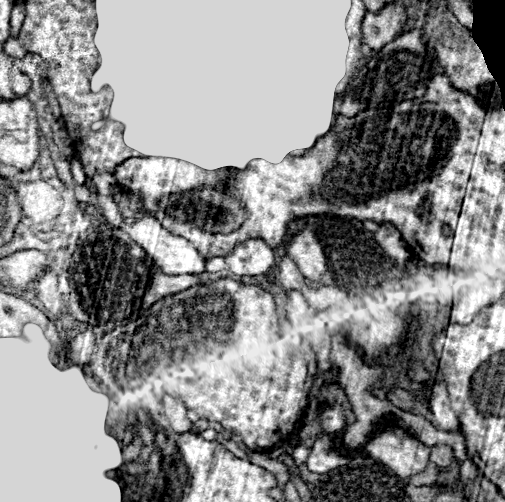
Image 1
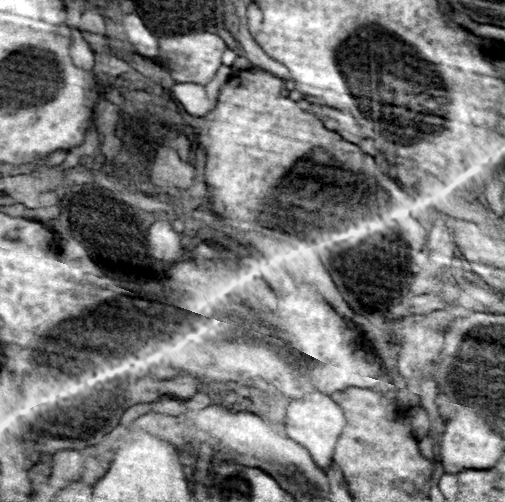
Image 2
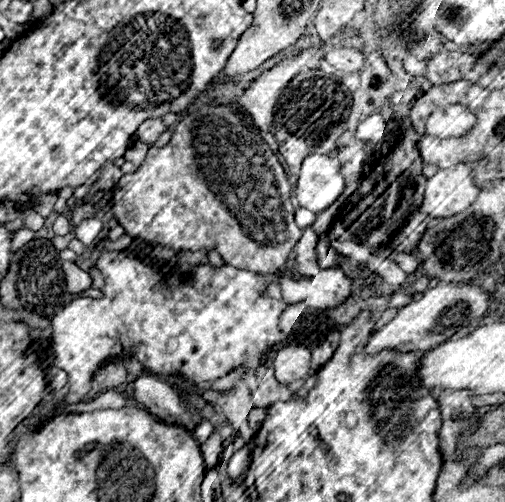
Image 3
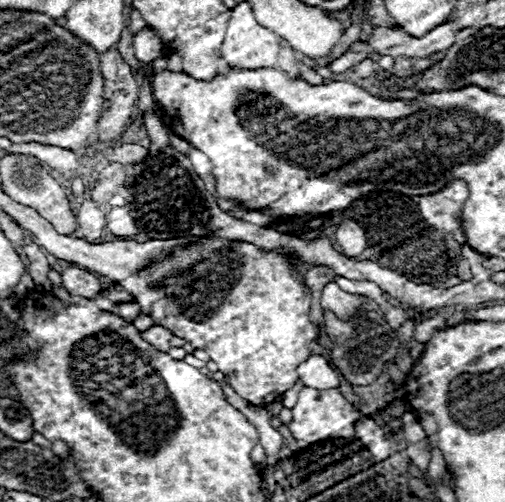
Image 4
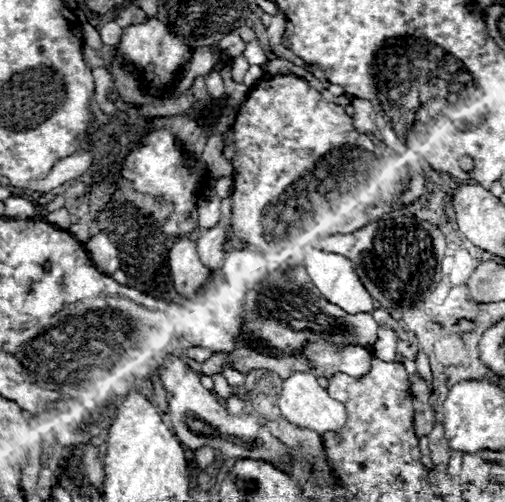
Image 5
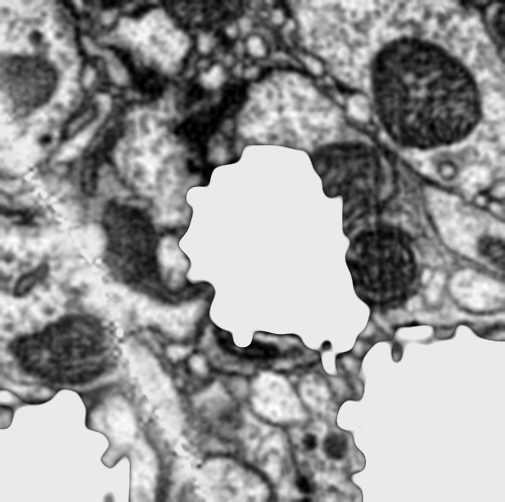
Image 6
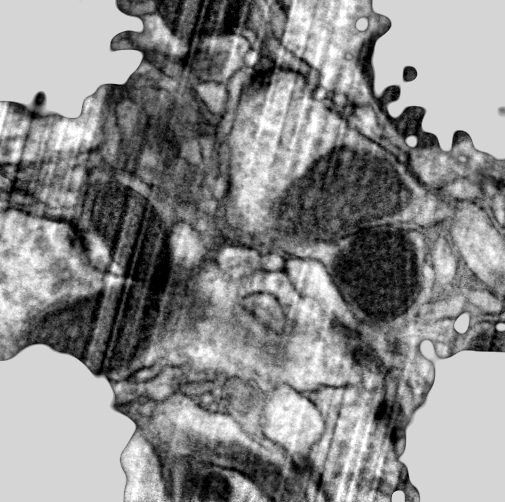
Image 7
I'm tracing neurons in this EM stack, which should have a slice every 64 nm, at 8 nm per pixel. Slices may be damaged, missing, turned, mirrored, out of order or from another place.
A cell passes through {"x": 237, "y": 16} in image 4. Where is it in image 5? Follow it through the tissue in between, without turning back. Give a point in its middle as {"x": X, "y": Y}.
{"x": 305, "y": 404}

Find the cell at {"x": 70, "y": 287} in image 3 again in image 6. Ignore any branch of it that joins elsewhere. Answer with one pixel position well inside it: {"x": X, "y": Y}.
{"x": 206, "y": 42}

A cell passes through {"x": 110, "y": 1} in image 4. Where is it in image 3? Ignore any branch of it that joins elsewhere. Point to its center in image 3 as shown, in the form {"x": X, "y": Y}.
{"x": 471, "y": 1}

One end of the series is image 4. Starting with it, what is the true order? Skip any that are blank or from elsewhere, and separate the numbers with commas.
4, 2, 7, 1, 5, 6, 3

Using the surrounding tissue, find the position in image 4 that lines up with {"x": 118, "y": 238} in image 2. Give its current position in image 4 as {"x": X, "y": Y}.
{"x": 397, "y": 235}

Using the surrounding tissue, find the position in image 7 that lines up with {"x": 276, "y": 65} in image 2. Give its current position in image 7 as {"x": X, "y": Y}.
{"x": 299, "y": 64}

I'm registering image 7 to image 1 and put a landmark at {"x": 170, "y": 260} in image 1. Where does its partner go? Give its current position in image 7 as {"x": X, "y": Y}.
{"x": 318, "y": 278}

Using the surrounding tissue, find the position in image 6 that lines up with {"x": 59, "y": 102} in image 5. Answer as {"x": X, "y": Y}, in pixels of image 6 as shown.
{"x": 55, "y": 87}

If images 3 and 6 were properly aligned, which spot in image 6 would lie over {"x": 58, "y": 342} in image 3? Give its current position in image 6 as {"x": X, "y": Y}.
{"x": 143, "y": 18}

